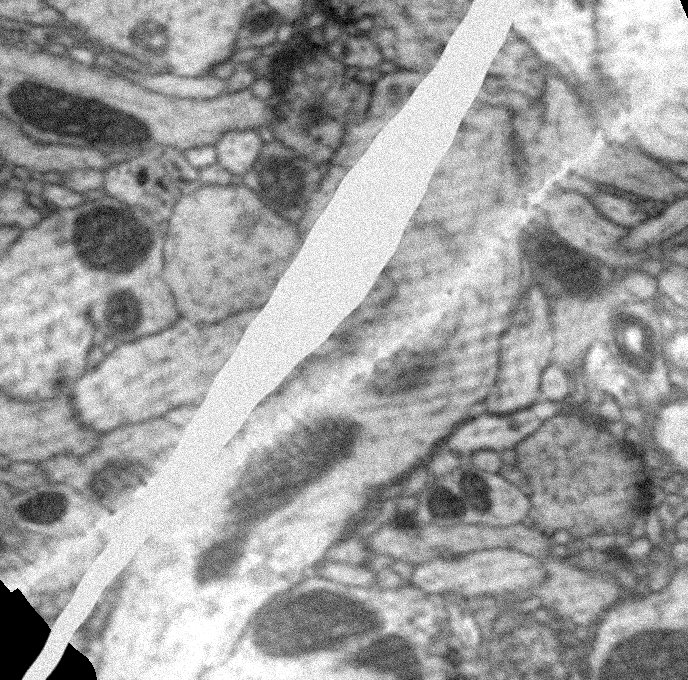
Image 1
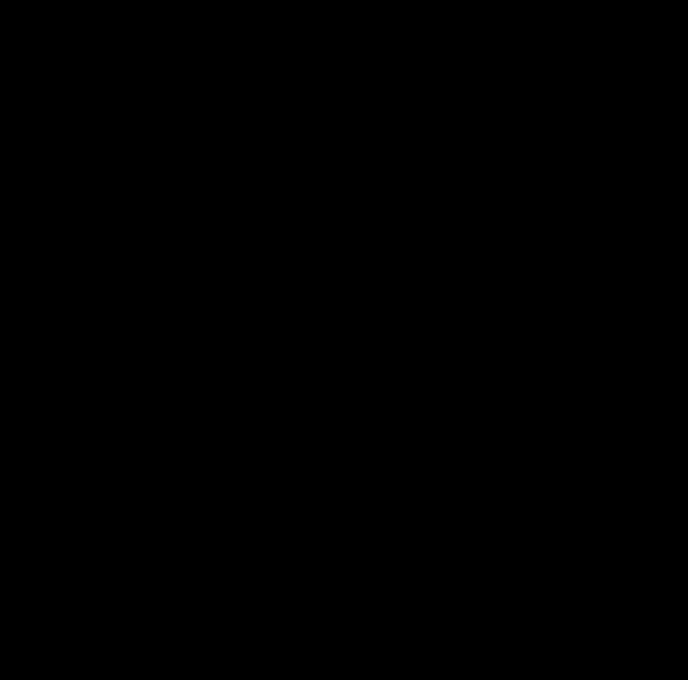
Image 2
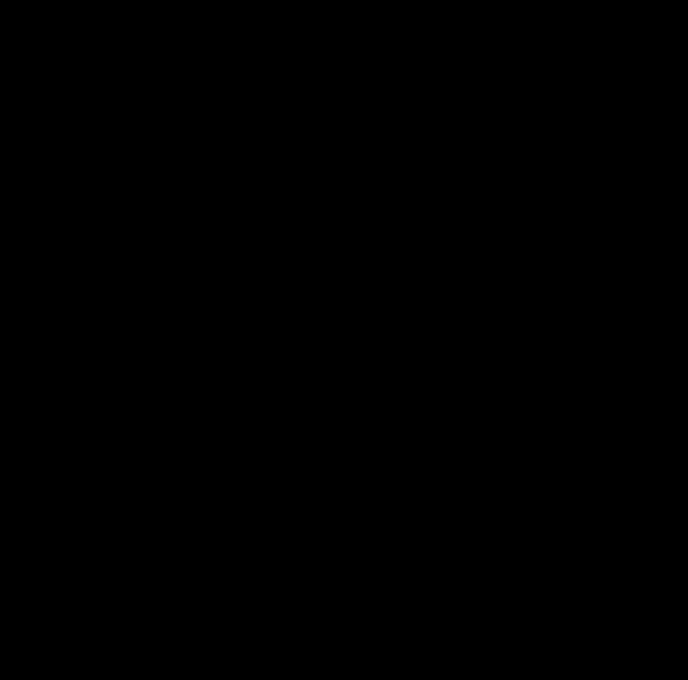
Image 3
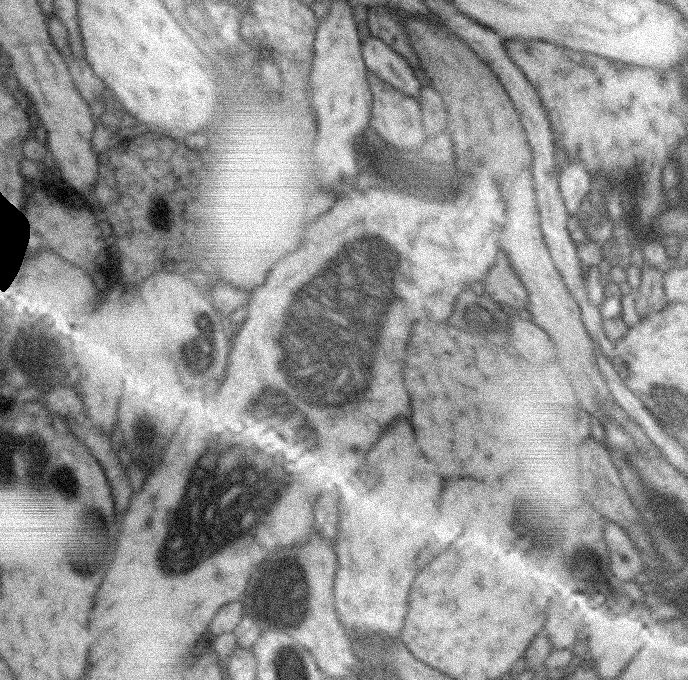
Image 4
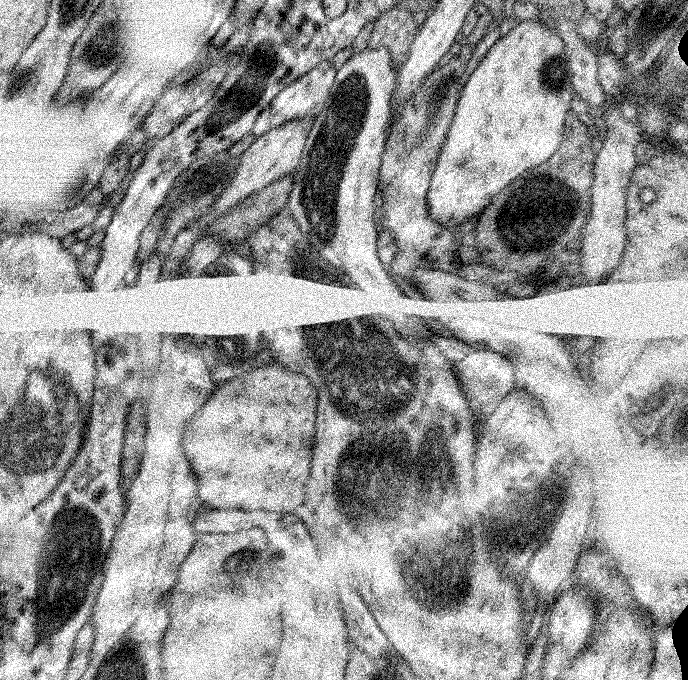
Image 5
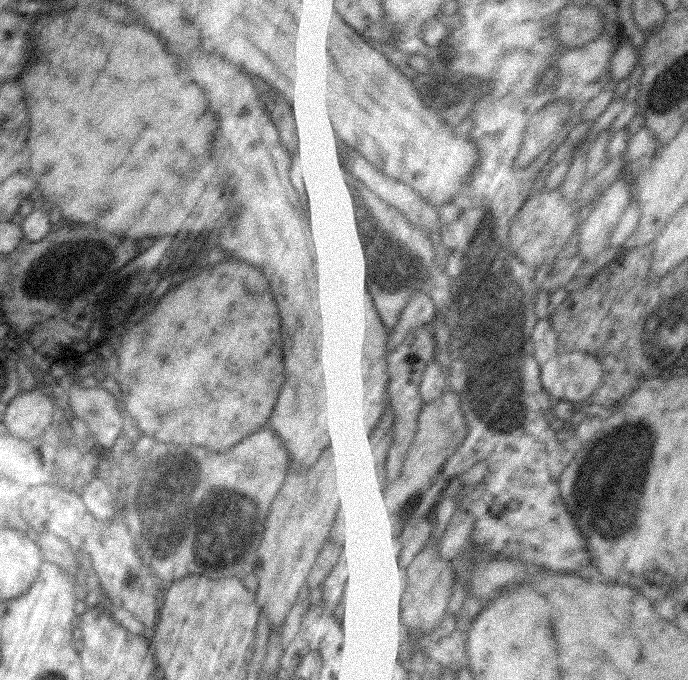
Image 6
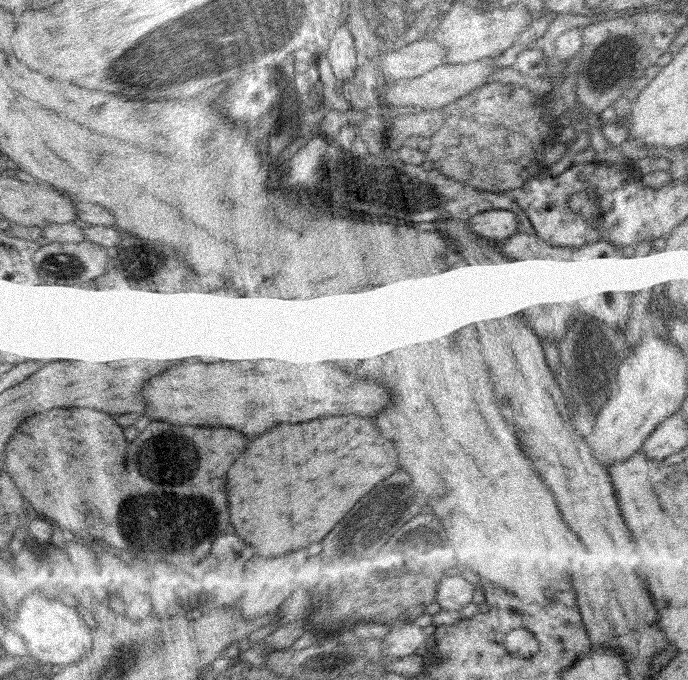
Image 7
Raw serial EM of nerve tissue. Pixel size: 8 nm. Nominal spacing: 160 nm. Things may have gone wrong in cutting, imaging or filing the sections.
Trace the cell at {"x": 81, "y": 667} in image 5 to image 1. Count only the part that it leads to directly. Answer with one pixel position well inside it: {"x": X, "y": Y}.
{"x": 82, "y": 182}

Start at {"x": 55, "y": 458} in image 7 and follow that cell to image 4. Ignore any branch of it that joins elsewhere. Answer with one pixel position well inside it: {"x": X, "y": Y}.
{"x": 474, "y": 612}

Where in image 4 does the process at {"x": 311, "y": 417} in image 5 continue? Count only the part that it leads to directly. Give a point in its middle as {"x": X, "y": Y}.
{"x": 476, "y": 409}

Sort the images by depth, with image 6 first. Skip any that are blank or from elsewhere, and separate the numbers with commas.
6, 7, 1, 4, 5

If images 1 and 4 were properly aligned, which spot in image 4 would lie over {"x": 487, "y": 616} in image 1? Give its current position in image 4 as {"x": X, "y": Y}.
{"x": 45, "y": 340}

